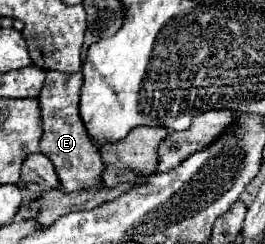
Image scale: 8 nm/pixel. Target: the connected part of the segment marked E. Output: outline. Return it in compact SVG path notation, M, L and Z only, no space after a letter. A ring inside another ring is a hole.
M48 70L38 98L42 110L42 130L44 130L40 140L40 152L46 154L54 164L54 170L64 190L80 190L84 186L96 186L96 182L100 182L100 174L104 168L100 152L94 146L80 118L78 106L80 106L82 82L84 82L82 72L68 74L68 72Z

